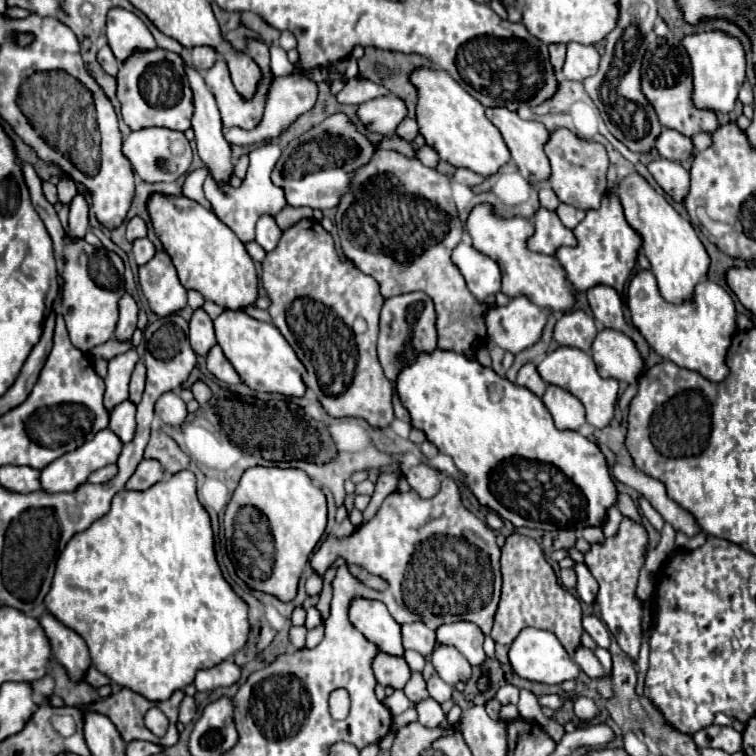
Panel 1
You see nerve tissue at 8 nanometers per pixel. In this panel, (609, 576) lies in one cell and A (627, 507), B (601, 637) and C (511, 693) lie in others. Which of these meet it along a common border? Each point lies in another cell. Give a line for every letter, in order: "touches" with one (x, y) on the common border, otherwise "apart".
A: touches (633, 519)
B: touches (604, 623)
C: apart

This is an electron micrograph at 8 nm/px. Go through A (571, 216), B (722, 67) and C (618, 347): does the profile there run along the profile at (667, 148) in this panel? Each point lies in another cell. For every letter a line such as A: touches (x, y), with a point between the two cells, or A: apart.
A: apart
B: apart
C: apart

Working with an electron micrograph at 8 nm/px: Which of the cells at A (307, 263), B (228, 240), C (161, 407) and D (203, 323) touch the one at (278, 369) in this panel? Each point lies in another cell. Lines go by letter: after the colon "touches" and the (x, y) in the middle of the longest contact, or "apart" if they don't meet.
A: touches (294, 351)
B: touches (233, 309)
C: apart
D: touches (214, 330)

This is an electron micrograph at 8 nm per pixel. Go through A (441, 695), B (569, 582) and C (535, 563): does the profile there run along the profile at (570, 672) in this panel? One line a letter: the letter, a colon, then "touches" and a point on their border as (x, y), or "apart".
A: apart
B: apart
C: touches (548, 631)

